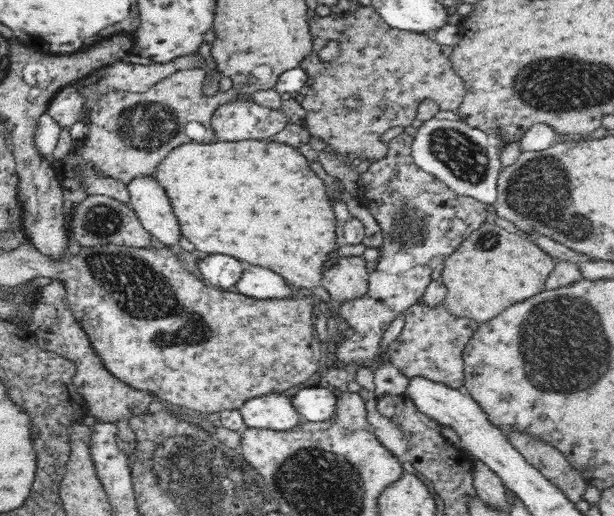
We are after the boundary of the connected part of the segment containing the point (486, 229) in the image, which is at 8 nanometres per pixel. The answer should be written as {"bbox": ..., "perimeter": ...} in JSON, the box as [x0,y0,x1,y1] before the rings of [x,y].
{"bbox":[441,222,557,321],"perimeter":[[[484,222],[444,261],[441,272],[447,287],[443,305],[456,317],[476,321],[494,319],[506,307],[516,305],[546,289],[546,279],[557,259],[544,252],[521,233],[512,234],[495,223]]]}

